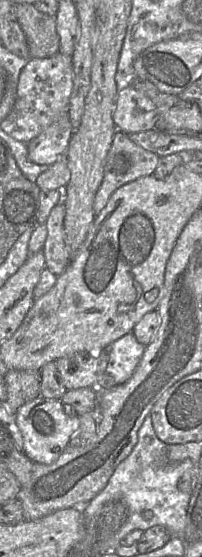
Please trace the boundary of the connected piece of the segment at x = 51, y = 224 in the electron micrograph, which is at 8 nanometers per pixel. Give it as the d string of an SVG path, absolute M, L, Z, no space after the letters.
M58 203L51 210L46 222L47 239L43 248L46 268L57 276L65 271L72 260L72 255L65 243L65 213L65 205Z

